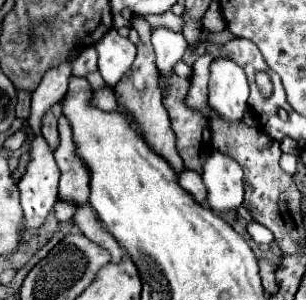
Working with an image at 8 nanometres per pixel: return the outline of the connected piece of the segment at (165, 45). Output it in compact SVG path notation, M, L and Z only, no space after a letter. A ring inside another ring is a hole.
M157 27L151 33L151 43L157 55L157 69L163 75L173 73L173 65L183 57L187 51L187 41L181 33L175 33L167 27Z

